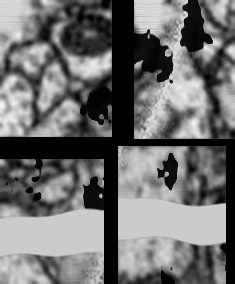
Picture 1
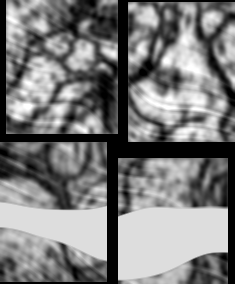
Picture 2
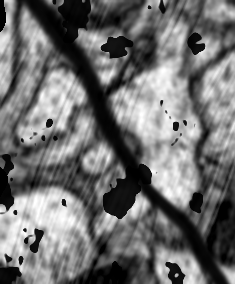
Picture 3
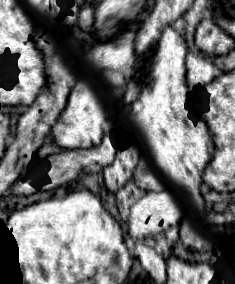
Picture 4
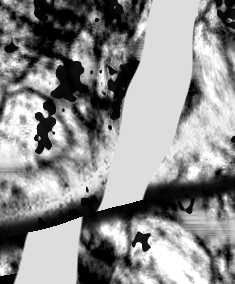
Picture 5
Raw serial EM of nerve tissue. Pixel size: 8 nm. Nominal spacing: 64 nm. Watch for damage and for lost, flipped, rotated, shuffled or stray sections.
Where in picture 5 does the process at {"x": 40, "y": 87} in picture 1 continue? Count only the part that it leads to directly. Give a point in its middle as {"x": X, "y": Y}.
{"x": 84, "y": 48}

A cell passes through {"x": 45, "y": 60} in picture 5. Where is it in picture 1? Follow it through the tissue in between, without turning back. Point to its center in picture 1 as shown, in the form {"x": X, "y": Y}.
{"x": 31, "y": 59}

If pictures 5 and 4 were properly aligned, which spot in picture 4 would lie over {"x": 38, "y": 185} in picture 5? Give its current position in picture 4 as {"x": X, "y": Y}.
{"x": 101, "y": 157}

